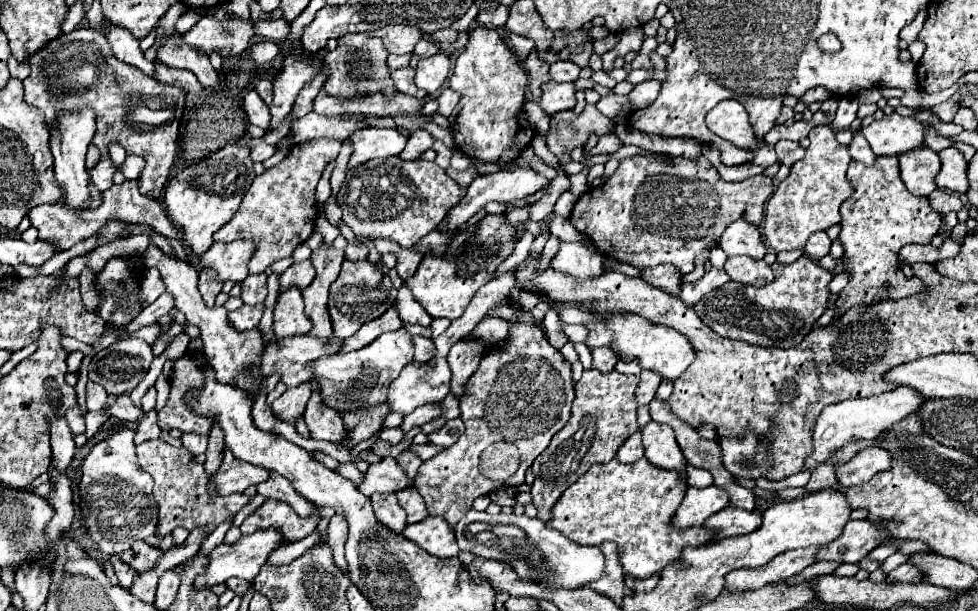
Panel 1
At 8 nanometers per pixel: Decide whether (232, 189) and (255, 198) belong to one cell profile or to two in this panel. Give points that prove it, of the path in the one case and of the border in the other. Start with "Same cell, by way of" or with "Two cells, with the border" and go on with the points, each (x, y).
Two cells, with the border (214, 241), (214, 233), (227, 224), (239, 211), (243, 198), (249, 191), (256, 176)

